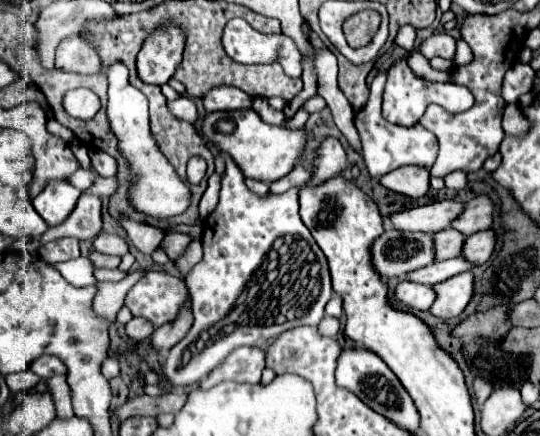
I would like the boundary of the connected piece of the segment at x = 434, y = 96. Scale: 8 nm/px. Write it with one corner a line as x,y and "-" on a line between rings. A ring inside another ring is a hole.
399,61
389,69
389,79
387,79
387,87
383,93
383,115
387,121
395,123
395,125
415,125
421,115
425,113
429,103
437,103
441,105
447,113
457,115
465,109
469,109
473,105
473,95
467,87
461,85
453,85
453,83
429,83
423,81
419,77
413,75
413,71
409,69
407,61

